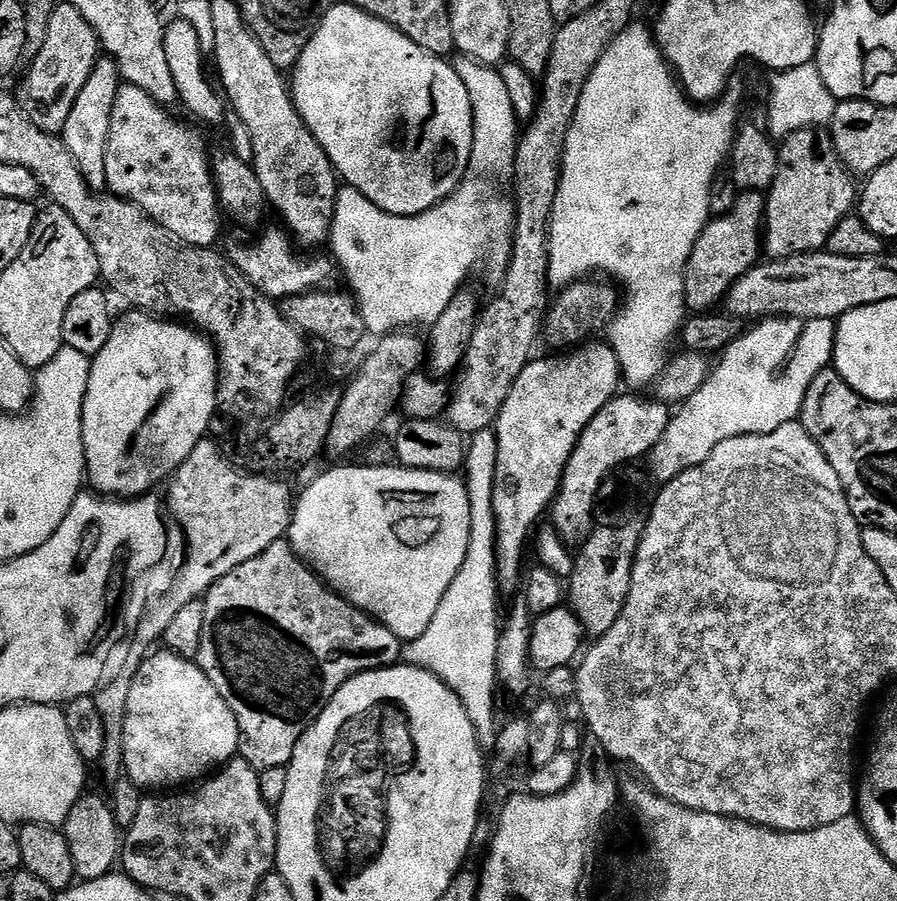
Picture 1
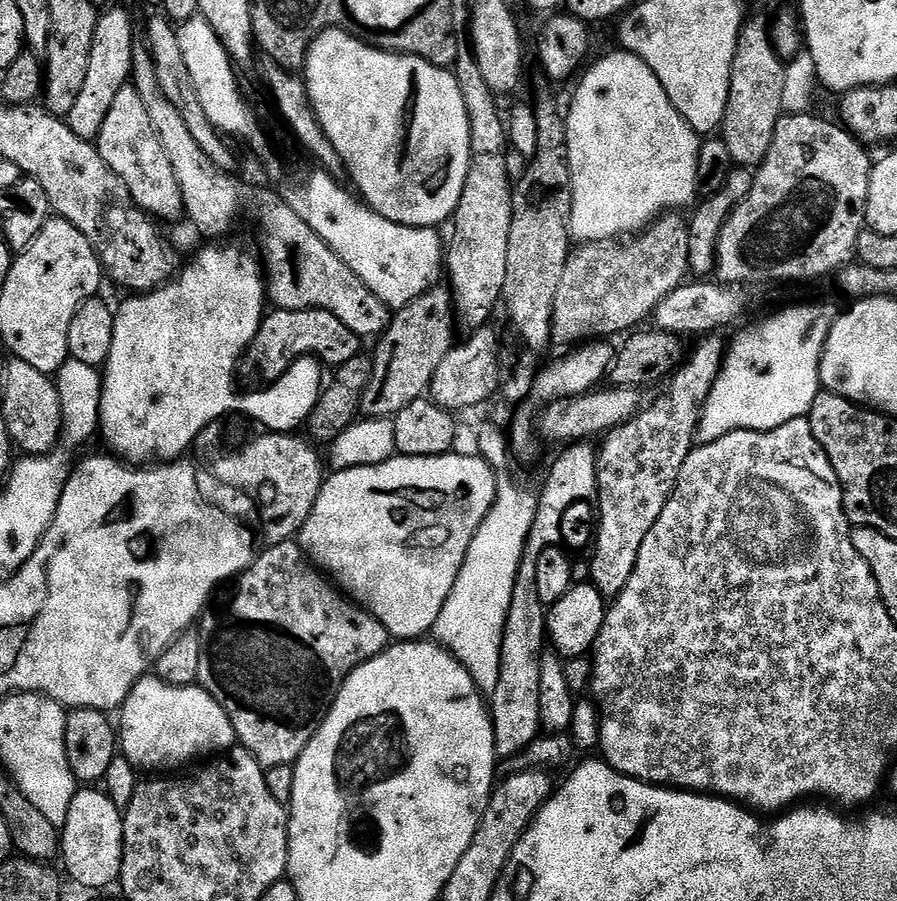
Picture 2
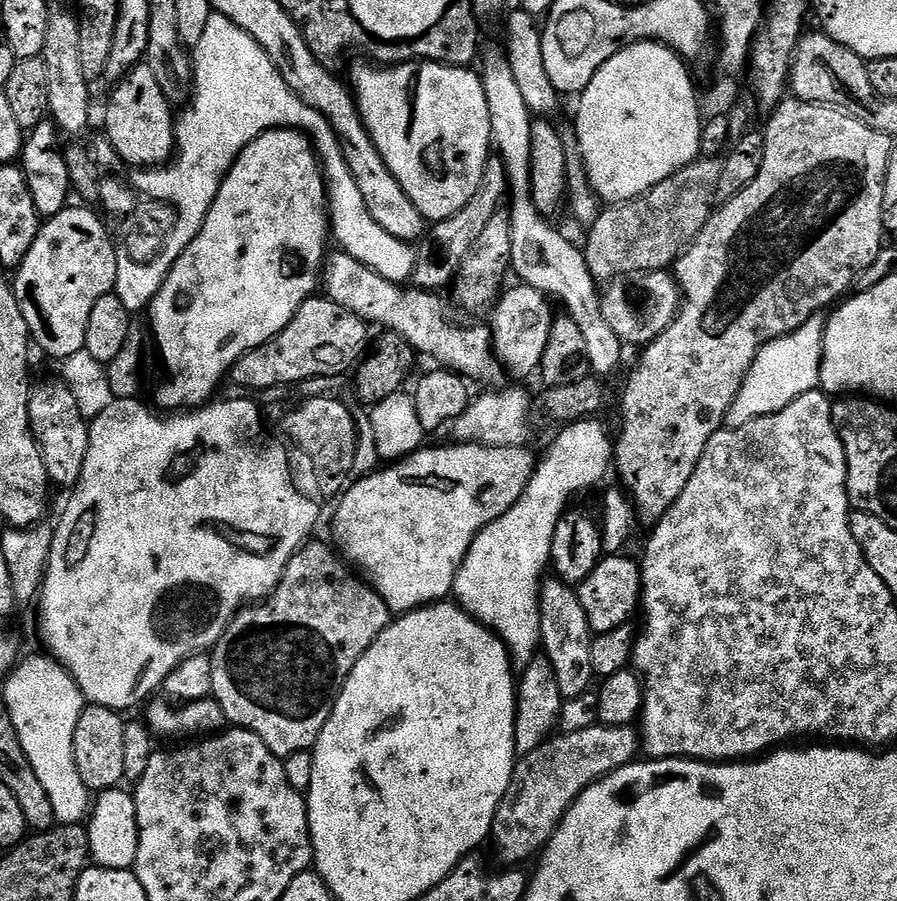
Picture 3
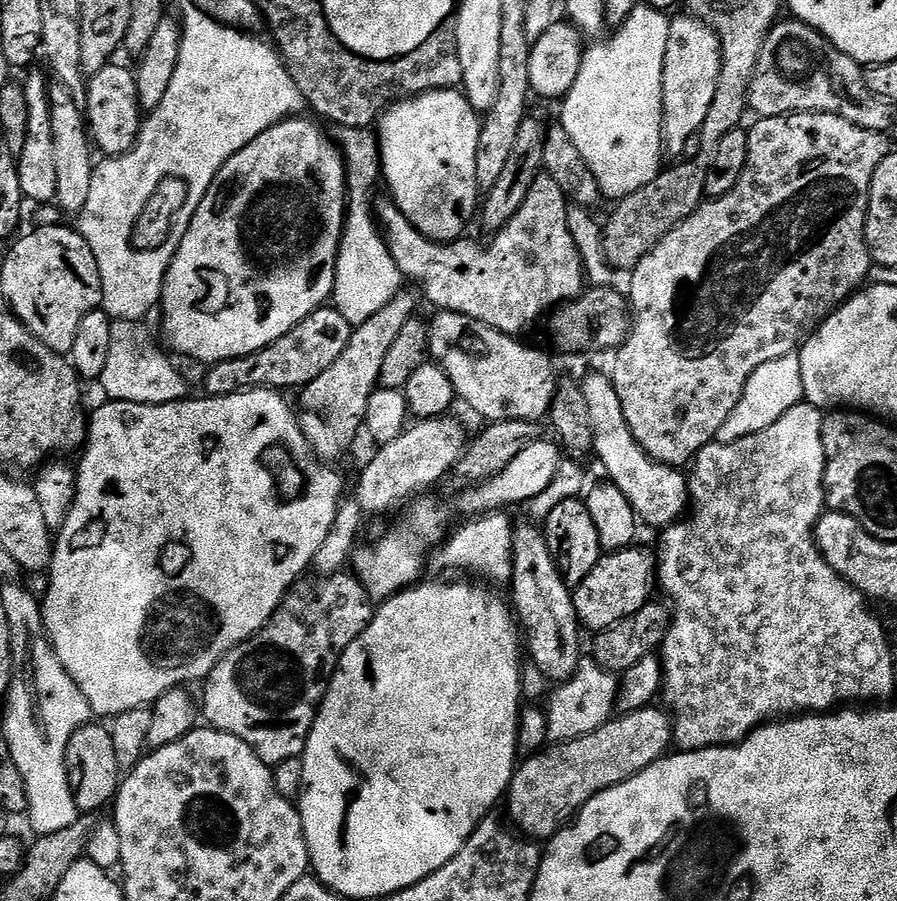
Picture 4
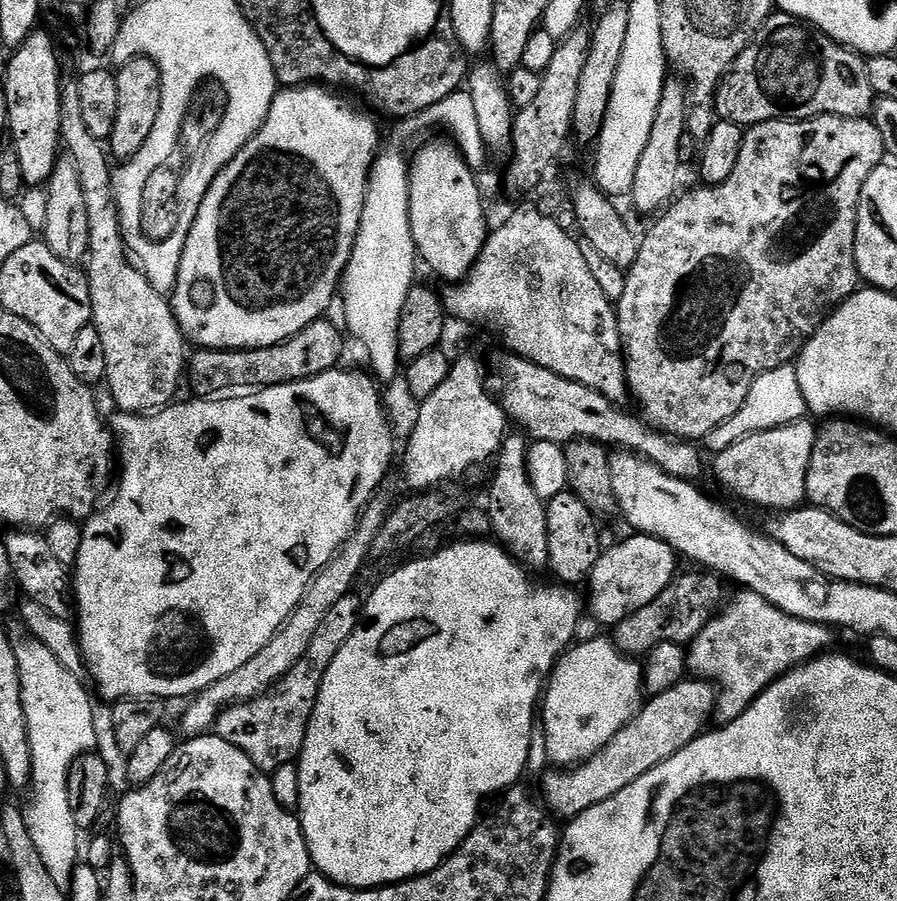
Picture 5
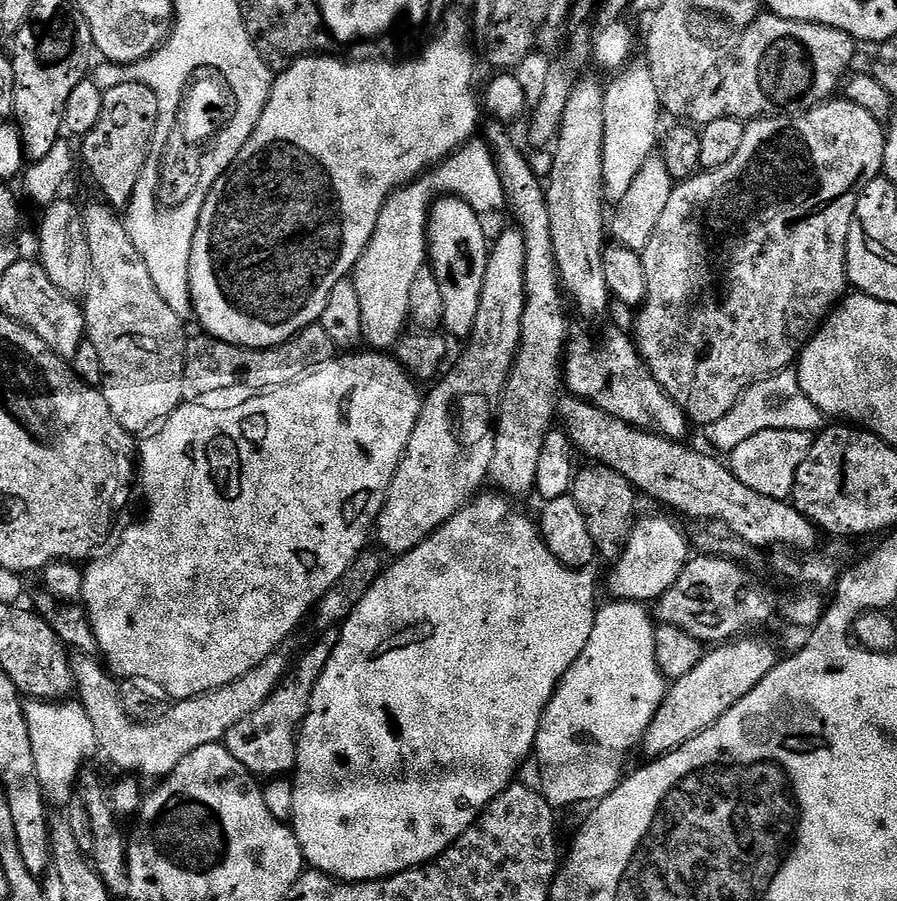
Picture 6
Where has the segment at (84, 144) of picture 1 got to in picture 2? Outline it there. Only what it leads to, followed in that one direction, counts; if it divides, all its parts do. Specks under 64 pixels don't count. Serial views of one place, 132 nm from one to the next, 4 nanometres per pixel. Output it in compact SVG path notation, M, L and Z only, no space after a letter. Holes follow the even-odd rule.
M122 8L105 12L99 17L95 28L93 45L90 48L89 66L86 80L78 91L78 98L71 107L66 123L78 138L95 141L100 136L102 122L106 122L106 114L110 114L110 106L118 90L129 87L132 79L132 63L138 44L134 42L134 30L129 14Z

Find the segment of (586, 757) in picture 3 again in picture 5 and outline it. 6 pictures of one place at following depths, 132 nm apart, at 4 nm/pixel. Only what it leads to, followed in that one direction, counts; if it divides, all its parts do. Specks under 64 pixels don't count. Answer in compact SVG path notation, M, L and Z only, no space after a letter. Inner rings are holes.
M685 678L678 686L666 690L666 694L651 697L631 722L618 730L618 734L614 734L602 750L598 750L598 754L578 765L546 773L543 803L553 817L564 822L573 820L578 814L590 810L590 806L598 806L598 802L606 802L606 798L614 798L618 790L626 790L630 782L642 778L642 774L654 770L654 766L666 762L678 754L678 750L694 742L709 727L715 711L715 687L706 680Z

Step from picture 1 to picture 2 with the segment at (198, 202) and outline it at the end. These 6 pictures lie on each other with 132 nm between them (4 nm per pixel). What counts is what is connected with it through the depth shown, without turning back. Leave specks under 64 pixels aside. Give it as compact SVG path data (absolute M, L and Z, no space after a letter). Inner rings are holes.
M129 86L118 90L110 106L110 114L106 114L106 122L102 122L100 136L94 143L102 162L106 162L106 166L110 166L110 170L114 170L114 174L118 174L127 186L136 207L158 220L176 220L184 216L184 198L178 178L174 176L174 166L170 166L170 158L166 158L162 142L158 142L150 114L146 114L146 106L136 88Z

